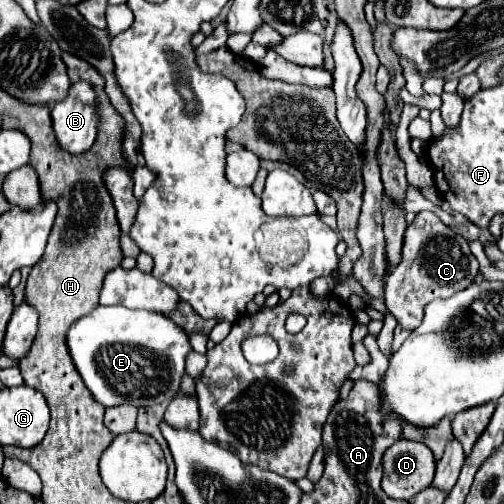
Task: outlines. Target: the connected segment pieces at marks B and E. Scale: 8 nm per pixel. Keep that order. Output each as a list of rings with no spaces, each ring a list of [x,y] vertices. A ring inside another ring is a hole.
[[[84,80],[72,84],[68,96],[54,104],[52,120],[56,140],[66,152],[82,154],[90,150],[100,122],[94,86]]]
[[[98,306],[96,310],[92,310],[92,314],[78,318],[66,332],[66,346],[86,388],[106,408],[120,406],[120,404],[132,404],[140,408],[140,406],[170,402],[180,390],[184,360],[192,350],[188,342],[188,334],[170,318],[158,312],[130,310],[124,306]]]

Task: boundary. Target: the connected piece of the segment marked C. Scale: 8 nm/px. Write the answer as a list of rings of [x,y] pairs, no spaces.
[[[418,212],[404,232],[402,260],[386,280],[384,300],[396,322],[406,330],[416,329],[422,322],[424,306],[436,298],[448,298],[472,284],[478,274],[478,260],[470,252],[468,242],[452,232],[434,212]]]

